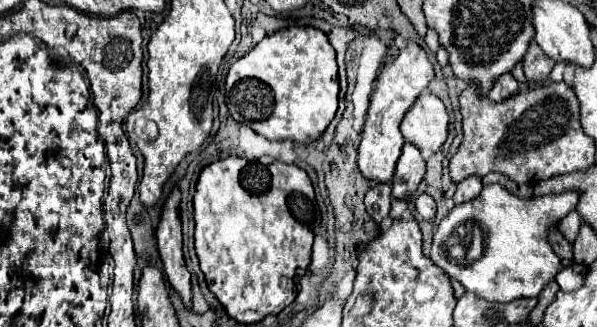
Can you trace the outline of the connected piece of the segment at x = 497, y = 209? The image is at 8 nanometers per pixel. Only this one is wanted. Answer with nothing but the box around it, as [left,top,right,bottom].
[431,184,579,302]

